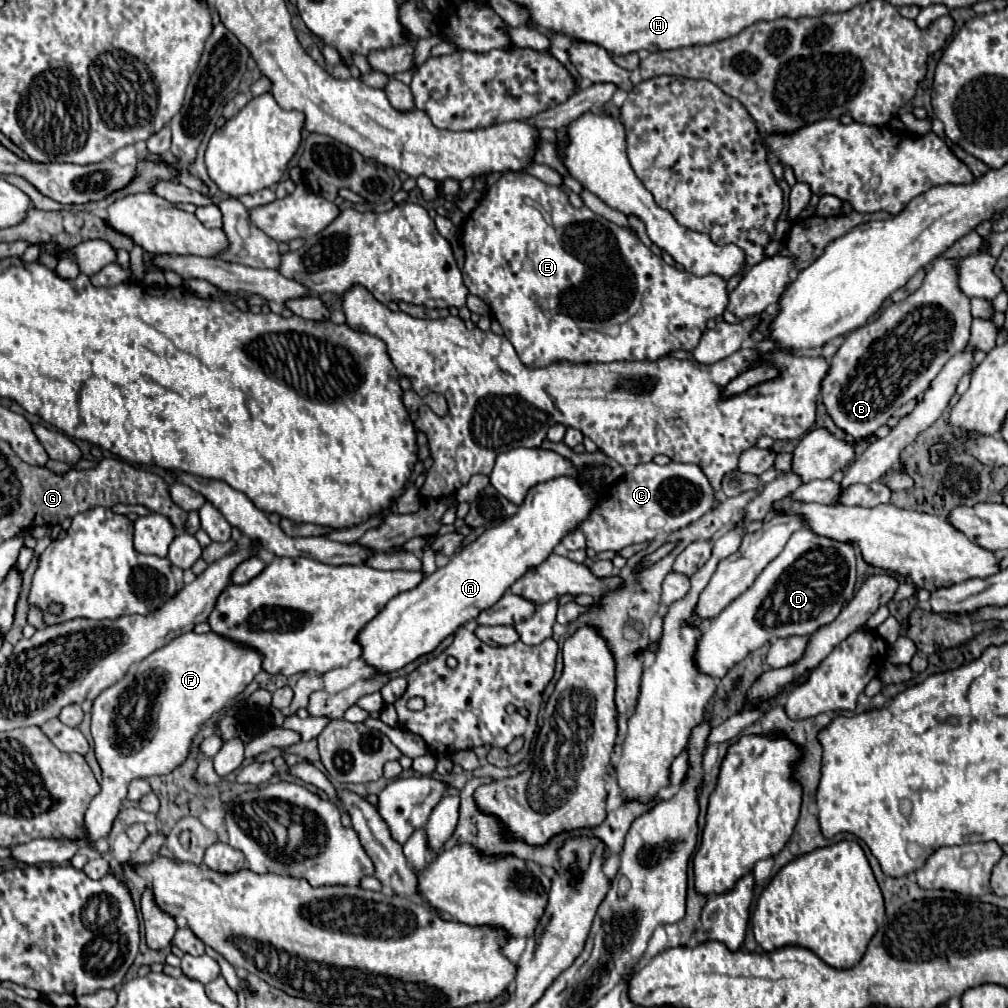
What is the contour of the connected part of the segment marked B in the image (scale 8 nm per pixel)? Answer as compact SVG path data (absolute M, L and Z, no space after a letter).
M938 256L914 294L848 334L822 382L824 406L840 430L854 438L874 434L894 410L924 394L944 362L966 348L972 316L970 298L958 286L958 264L958 258Z

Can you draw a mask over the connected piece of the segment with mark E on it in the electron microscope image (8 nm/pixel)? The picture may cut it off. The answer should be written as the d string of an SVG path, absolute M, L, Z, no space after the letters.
M506 172L496 184L492 184L486 190L484 198L478 202L478 206L472 210L472 214L464 222L464 250L466 250L466 262L464 262L462 274L464 274L466 288L470 290L470 294L482 298L490 306L492 316L504 328L504 336L512 342L520 360L528 366L546 366L556 360L570 360L570 362L658 360L658 358L666 356L670 350L692 350L692 346L696 346L700 334L706 330L708 320L720 316L728 304L726 280L722 276L718 276L718 274L696 276L686 270L668 266L660 256L656 256L650 248L646 248L630 230L608 222L606 218L594 214L586 206L574 208L568 202L566 192L562 192L558 186L550 186L534 176L528 176L528 174Z

